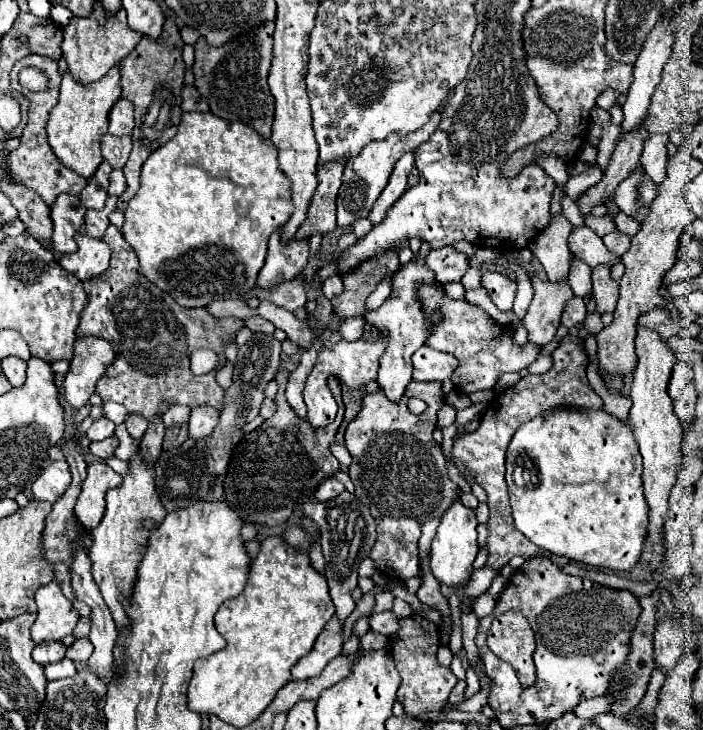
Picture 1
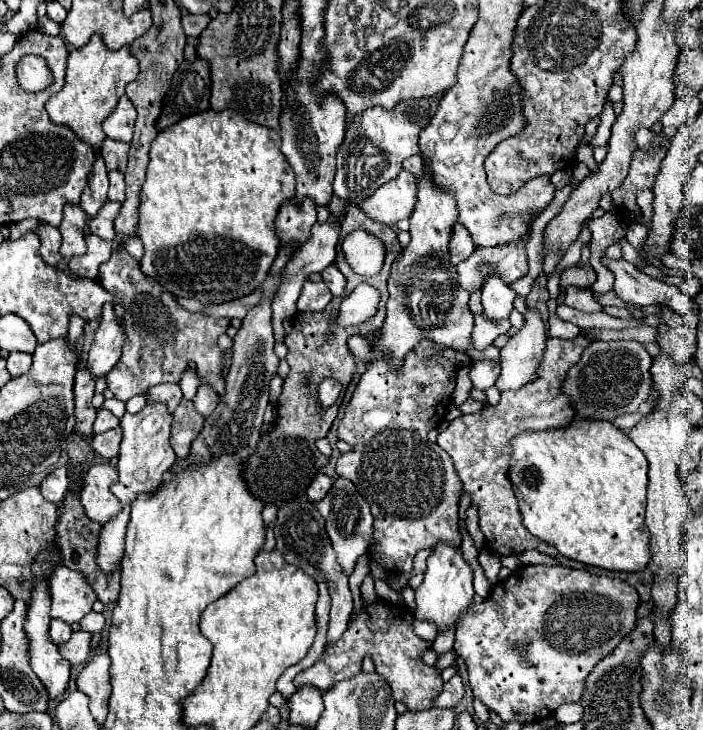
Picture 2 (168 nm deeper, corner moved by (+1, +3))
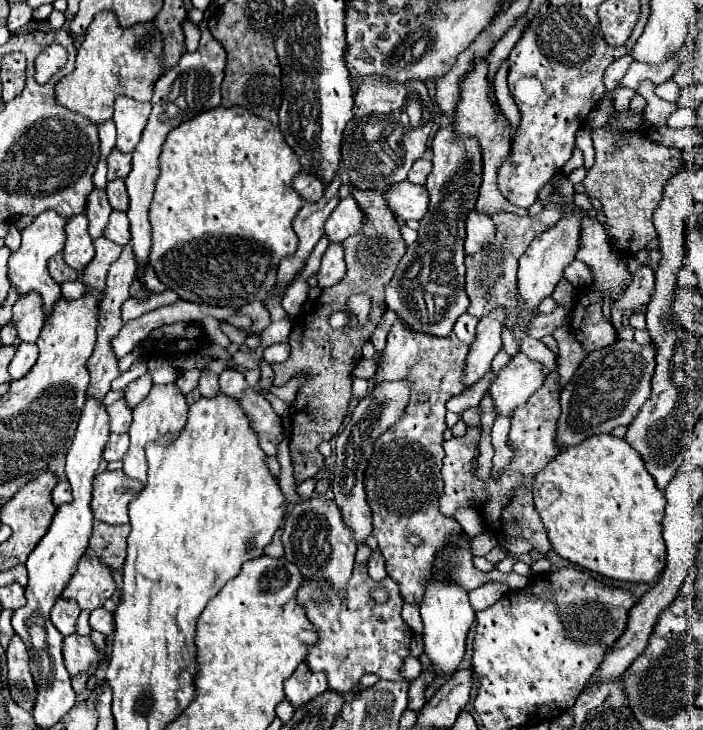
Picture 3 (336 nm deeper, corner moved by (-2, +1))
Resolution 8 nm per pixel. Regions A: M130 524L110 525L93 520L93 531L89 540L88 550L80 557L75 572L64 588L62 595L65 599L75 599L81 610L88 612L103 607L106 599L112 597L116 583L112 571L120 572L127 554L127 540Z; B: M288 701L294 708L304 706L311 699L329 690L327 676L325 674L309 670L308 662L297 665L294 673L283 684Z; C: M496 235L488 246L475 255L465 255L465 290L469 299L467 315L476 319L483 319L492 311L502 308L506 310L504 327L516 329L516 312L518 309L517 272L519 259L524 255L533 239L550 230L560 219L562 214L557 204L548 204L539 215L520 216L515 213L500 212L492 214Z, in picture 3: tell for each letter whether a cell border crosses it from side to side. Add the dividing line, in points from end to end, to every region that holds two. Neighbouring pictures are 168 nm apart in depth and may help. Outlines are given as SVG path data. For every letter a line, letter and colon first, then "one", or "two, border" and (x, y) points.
A: two, border (88, 549), (91, 549), (98, 559), (111, 571)
B: one
C: one

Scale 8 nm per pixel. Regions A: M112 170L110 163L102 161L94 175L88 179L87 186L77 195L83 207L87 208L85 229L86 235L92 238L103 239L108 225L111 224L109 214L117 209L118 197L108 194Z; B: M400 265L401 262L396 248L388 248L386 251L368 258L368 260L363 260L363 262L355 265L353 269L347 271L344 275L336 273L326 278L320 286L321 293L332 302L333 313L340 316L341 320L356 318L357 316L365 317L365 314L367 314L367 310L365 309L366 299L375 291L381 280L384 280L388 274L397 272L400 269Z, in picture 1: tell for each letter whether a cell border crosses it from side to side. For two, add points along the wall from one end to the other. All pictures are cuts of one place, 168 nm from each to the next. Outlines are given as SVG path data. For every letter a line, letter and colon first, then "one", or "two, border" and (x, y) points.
A: two, border (108, 194), (104, 205), (99, 210), (87, 209)
B: two, border (341, 275), (343, 289), (330, 300)

